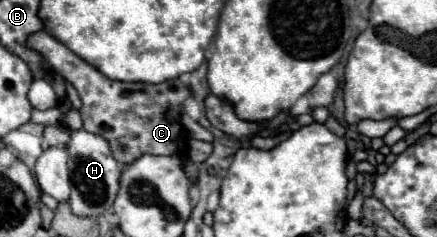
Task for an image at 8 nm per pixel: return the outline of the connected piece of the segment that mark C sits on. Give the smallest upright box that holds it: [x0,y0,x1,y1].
[28,32,198,184]

